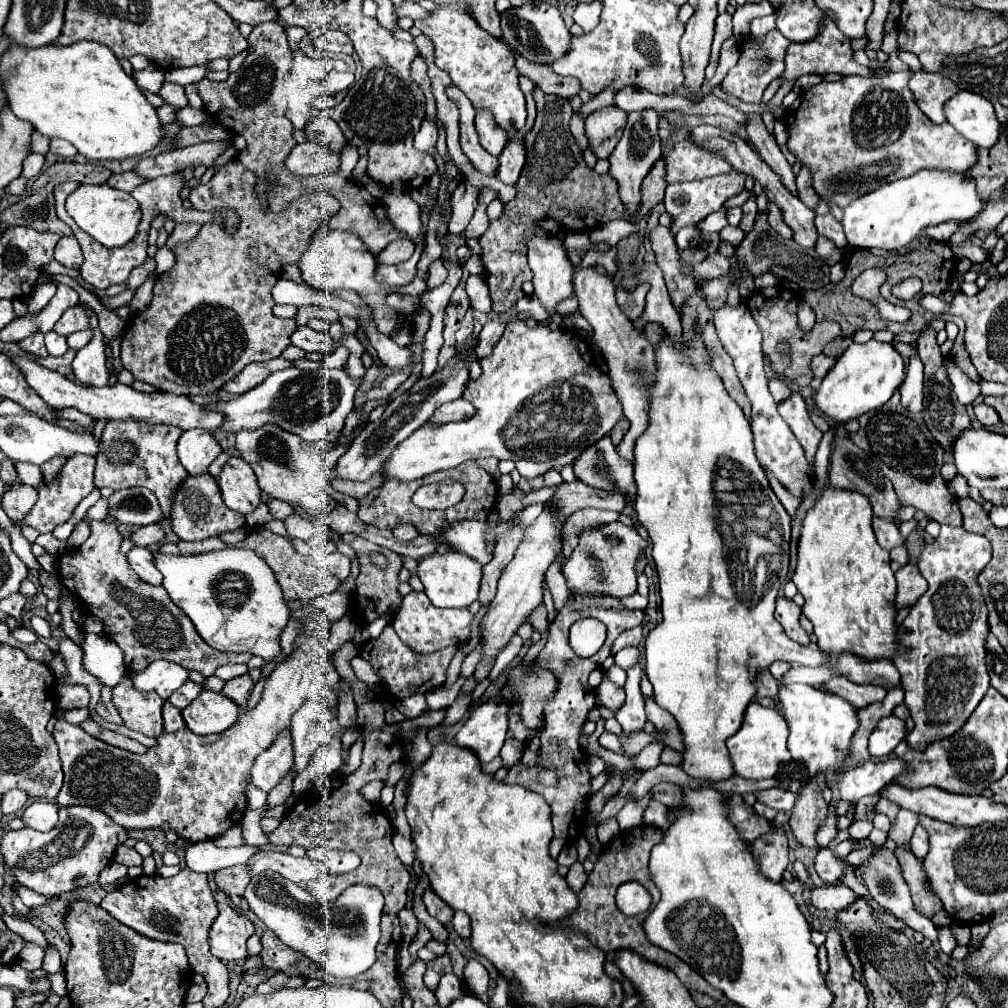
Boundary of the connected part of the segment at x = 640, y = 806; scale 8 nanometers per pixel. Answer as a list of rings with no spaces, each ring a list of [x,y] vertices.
[[[651,792],[645,798],[637,800],[637,802],[627,802],[621,808],[621,812],[615,816],[617,822],[619,822],[619,828],[625,830],[625,828],[633,828],[633,826],[643,824],[643,812],[645,812],[649,802],[651,802]]]

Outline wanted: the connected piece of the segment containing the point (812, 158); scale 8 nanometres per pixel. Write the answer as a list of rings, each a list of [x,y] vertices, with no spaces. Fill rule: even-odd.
[[[909,70],[897,74],[869,74],[869,76],[843,76],[837,82],[821,82],[811,90],[801,92],[793,106],[785,112],[787,120],[787,148],[793,152],[813,178],[813,190],[825,202],[847,208],[857,196],[877,190],[881,184],[913,176],[921,168],[943,172],[965,172],[977,160],[977,148],[965,140],[949,122],[933,124],[915,104],[907,86]],[[833,194],[843,194],[845,200],[829,200]]]

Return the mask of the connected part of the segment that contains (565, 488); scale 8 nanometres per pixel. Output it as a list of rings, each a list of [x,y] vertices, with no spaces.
[[[575,480],[571,484],[563,482],[555,488],[553,498],[549,500],[561,500],[561,516],[571,516],[579,508],[601,508],[601,510],[615,510],[623,512],[625,508],[625,496],[621,494],[607,494],[603,490],[585,486],[583,482]]]

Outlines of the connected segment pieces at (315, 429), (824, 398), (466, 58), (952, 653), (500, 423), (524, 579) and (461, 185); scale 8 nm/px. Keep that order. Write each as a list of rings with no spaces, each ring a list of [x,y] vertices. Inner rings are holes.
[[[287,368],[273,372],[261,386],[235,396],[229,402],[209,404],[209,408],[225,414],[223,432],[239,432],[243,428],[259,428],[267,422],[273,422],[287,432],[301,436],[305,442],[337,442],[343,432],[345,418],[353,410],[357,388],[359,382],[349,378],[343,370],[319,368],[315,372],[307,372],[299,368]]]
[[[869,340],[865,344],[853,342],[823,378],[821,388],[815,392],[817,410],[833,418],[835,422],[847,422],[859,418],[865,412],[881,408],[905,382],[905,362],[901,354],[887,342]]]
[[[457,4],[439,6],[425,20],[419,20],[417,28],[435,46],[435,66],[451,76],[453,84],[465,92],[475,108],[491,110],[503,130],[521,130],[525,126],[525,96],[519,90],[519,72],[509,46],[479,28],[467,10]]]
[[[941,524],[941,532],[933,544],[925,544],[919,556],[919,570],[923,578],[929,582],[927,592],[917,600],[907,618],[901,622],[897,632],[897,644],[905,648],[893,658],[901,674],[901,686],[905,690],[905,704],[911,712],[915,728],[907,736],[907,744],[913,750],[925,750],[931,742],[945,740],[953,736],[953,732],[961,730],[961,726],[969,720],[981,698],[989,688],[989,676],[985,666],[985,638],[987,638],[987,608],[981,596],[977,576],[981,568],[991,560],[991,544],[985,536],[967,532],[965,528],[955,528]]]
[[[519,318],[509,320],[505,334],[493,348],[493,354],[481,360],[481,368],[483,368],[481,376],[475,380],[469,380],[463,392],[463,398],[475,404],[477,408],[475,416],[469,420],[449,422],[449,424],[425,422],[407,440],[397,444],[389,460],[385,460],[385,466],[381,466],[383,480],[387,482],[395,478],[399,482],[413,482],[433,472],[455,468],[465,460],[477,460],[477,458],[489,458],[489,456],[495,456],[499,460],[513,460],[515,468],[525,478],[543,476],[549,468],[571,464],[573,456],[579,456],[587,444],[607,436],[609,430],[619,420],[623,420],[621,402],[611,386],[609,376],[593,366],[597,364],[589,354],[589,344],[579,332],[549,330],[547,326],[541,326],[541,330],[537,332],[537,328],[527,328],[525,322]],[[549,424],[567,424],[567,428],[557,428],[559,432],[553,432]],[[537,456],[551,456],[551,458],[539,462]]]
[[[545,506],[543,514],[525,530],[525,538],[519,544],[515,558],[507,564],[499,578],[499,588],[493,604],[489,606],[485,618],[483,618],[483,660],[495,660],[499,650],[511,640],[511,636],[517,632],[517,628],[529,618],[529,614],[543,602],[541,594],[541,582],[545,578],[545,572],[549,564],[555,560],[555,554],[561,550],[563,542],[563,524],[557,524],[557,518],[549,508]]]
[[[463,180],[458,183],[450,198],[452,214],[449,232],[461,234],[467,228],[477,208],[477,196],[479,196],[479,190],[473,188],[467,181]]]

